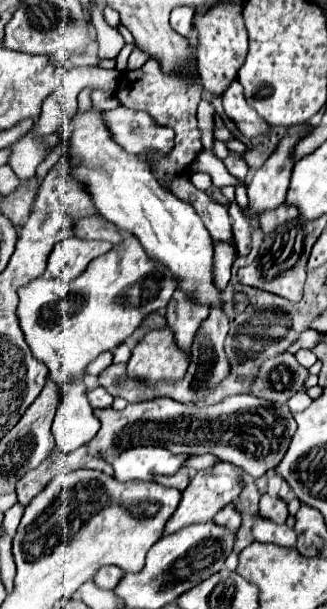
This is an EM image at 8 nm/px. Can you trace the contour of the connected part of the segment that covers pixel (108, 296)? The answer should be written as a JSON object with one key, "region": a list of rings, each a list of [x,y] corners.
{"region":[[[126,235],[124,241],[114,245],[108,253],[94,259],[88,269],[72,279],[44,279],[38,277],[26,287],[20,289],[20,305],[18,305],[18,319],[20,327],[24,331],[26,343],[32,349],[32,355],[48,365],[50,377],[64,387],[70,379],[84,379],[84,369],[90,361],[94,361],[100,353],[112,351],[120,343],[124,343],[144,321],[144,317],[160,307],[166,307],[170,297],[174,293],[174,281],[170,281],[170,273],[162,269],[160,265],[154,265],[150,257],[146,257],[146,251],[142,249],[140,241],[132,235]]]}

